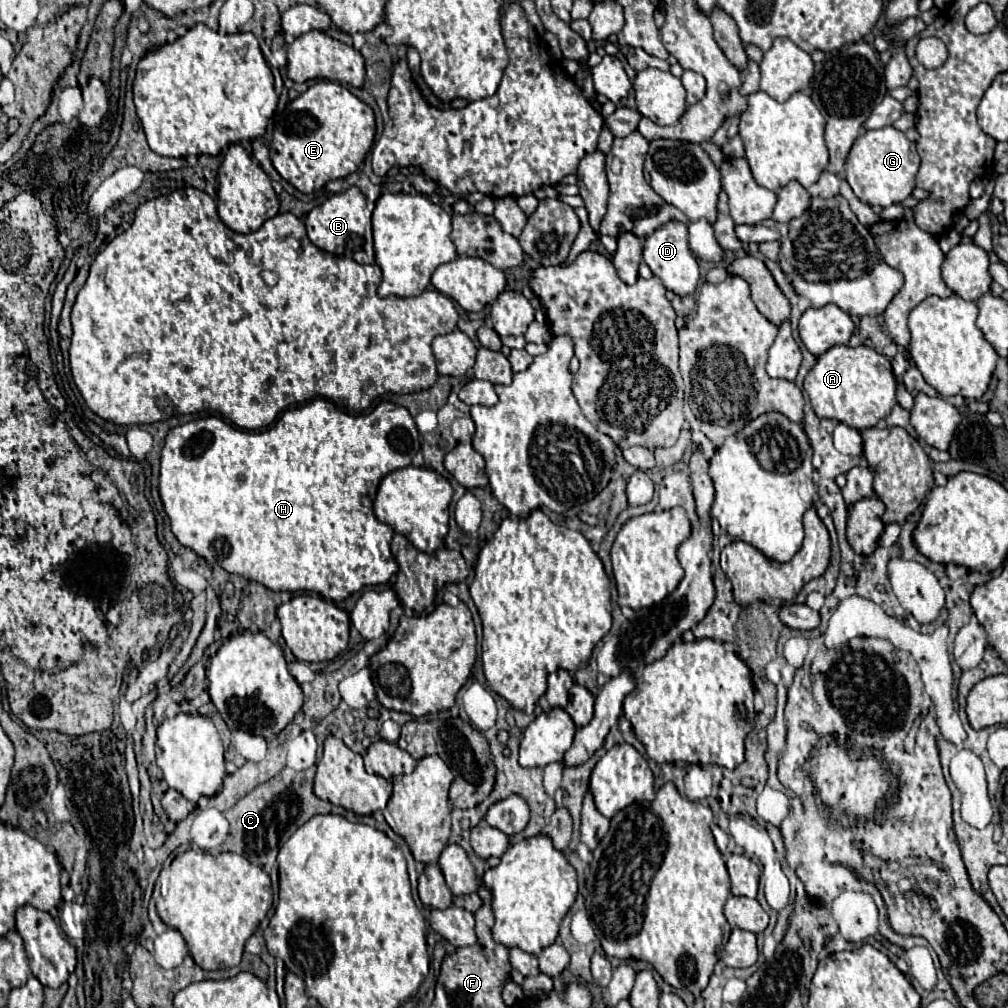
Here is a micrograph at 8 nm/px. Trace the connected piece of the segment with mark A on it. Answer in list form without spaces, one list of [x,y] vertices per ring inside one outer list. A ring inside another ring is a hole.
[[[836,345],[822,353],[804,379],[804,389],[818,417],[836,419],[858,431],[874,427],[896,405],[896,383],[890,361],[878,351],[858,345]]]

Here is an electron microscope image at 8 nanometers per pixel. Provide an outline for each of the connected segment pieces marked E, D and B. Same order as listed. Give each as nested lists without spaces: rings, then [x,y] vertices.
[[[318,81],[306,93],[290,101],[274,123],[274,169],[298,191],[314,193],[328,181],[346,177],[358,169],[374,143],[374,113],[336,81]]]
[[[668,221],[662,227],[658,227],[652,235],[648,235],[644,239],[644,261],[648,263],[652,273],[662,279],[666,289],[672,289],[676,295],[694,293],[698,279],[700,279],[700,271],[698,271],[698,261],[688,245],[688,225],[686,223]]]
[[[350,187],[344,193],[328,197],[322,205],[314,207],[306,217],[306,229],[310,241],[334,255],[350,257],[358,263],[374,263],[372,247],[372,212],[366,207],[366,197],[358,187]]]

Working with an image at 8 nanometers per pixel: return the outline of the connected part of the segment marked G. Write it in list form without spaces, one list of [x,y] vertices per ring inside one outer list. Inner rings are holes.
[[[882,127],[866,131],[854,141],[844,171],[846,171],[846,181],[850,183],[854,195],[862,203],[890,207],[892,203],[900,203],[912,195],[912,189],[916,187],[914,181],[918,167],[920,167],[920,157],[916,153],[914,143],[910,143],[902,131],[894,127]]]

